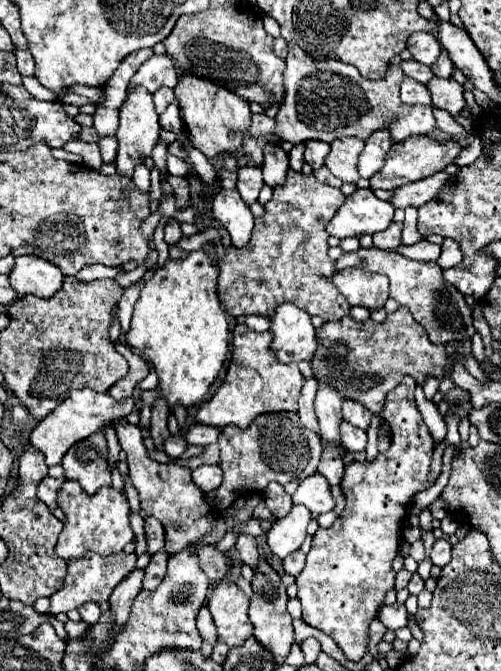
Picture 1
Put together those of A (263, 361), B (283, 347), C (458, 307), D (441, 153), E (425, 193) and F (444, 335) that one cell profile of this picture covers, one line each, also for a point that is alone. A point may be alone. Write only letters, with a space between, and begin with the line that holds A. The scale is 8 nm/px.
A
B
C F
D
E

